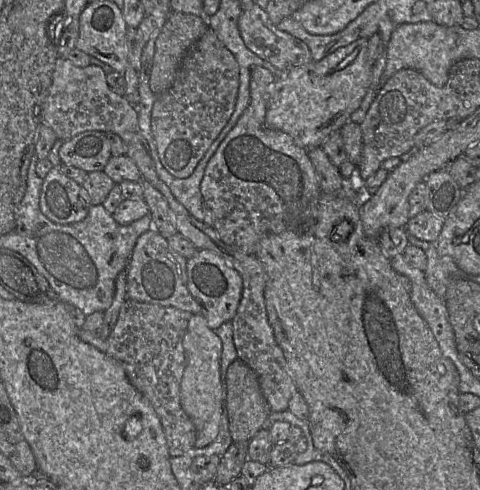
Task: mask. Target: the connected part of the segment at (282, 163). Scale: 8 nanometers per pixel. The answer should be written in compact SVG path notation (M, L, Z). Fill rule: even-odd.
M253 66L250 71L250 101L235 126L227 133L210 158L200 184L206 207L210 210L218 238L238 252L255 256L259 241L269 234L297 229L307 221L307 211L321 193L315 168L307 150L295 144L287 133L265 124L268 93L276 74L269 66Z

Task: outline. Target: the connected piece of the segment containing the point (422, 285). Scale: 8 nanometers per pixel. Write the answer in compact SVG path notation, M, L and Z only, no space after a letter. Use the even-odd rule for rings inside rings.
M402 254L394 256L391 264L395 271L409 278L411 300L433 332L442 353L461 362L444 299L428 285L424 272L410 266Z

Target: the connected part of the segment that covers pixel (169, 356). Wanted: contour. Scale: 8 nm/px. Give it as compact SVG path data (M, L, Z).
M127 299L107 339L106 354L123 367L131 384L150 402L160 418L171 457L195 447L196 429L180 405L180 382L185 368L183 337L193 314L173 307Z

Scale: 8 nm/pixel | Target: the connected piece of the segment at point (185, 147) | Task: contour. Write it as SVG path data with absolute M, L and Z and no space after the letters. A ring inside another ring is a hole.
M208 28L186 52L172 86L158 96L151 129L162 165L175 178L188 178L231 118L240 86L240 66Z

